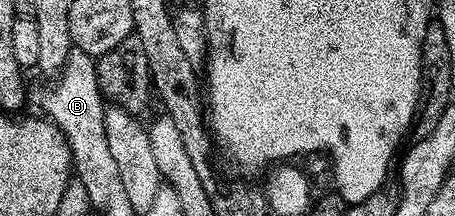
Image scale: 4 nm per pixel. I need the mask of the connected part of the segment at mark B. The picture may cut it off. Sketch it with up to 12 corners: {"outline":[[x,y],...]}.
{"outline":[[73,46],[45,114],[82,185],[113,160],[95,58]]}

